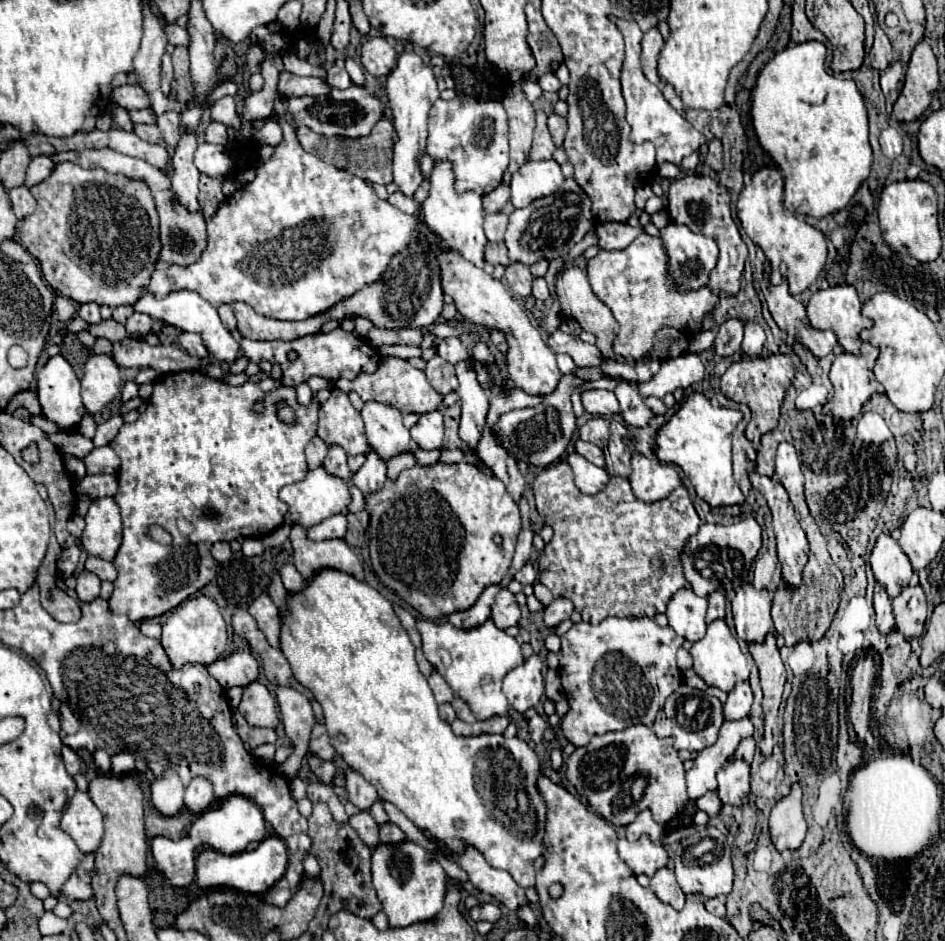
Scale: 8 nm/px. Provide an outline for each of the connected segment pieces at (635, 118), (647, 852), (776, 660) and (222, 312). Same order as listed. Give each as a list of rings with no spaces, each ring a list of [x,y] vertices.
[[[613,18],[613,22],[619,26],[625,38],[625,62],[621,70],[621,86],[623,86],[623,98],[627,104],[627,122],[631,124],[631,140],[635,144],[641,144],[645,140],[655,144],[657,150],[657,164],[671,162],[675,166],[681,164],[685,156],[699,150],[699,146],[705,142],[705,136],[697,132],[663,96],[659,86],[649,82],[641,70],[641,36],[643,32],[635,22],[627,22],[621,18]]]
[[[641,836],[635,842],[619,840],[619,856],[633,870],[633,874],[653,876],[659,868],[667,864],[667,850],[663,846],[655,846],[649,836]]]
[[[767,634],[763,644],[749,644],[749,652],[759,668],[763,688],[764,735],[759,744],[761,753],[770,756],[777,740],[773,732],[777,728],[779,704],[785,684],[785,666],[775,644],[775,636]]]
[[[223,304],[223,306],[219,306],[217,310],[219,310],[219,316],[221,316],[221,322],[233,332],[233,330],[235,330],[235,314],[233,314],[231,304]]]

